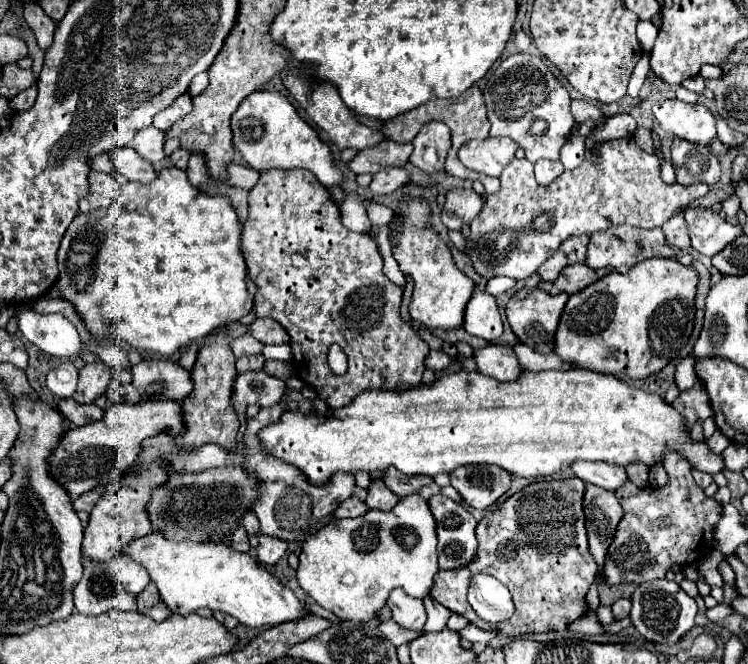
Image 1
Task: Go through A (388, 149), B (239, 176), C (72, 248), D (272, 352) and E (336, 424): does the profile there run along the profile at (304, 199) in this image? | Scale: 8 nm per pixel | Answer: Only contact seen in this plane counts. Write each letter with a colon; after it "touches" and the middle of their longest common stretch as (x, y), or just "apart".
A: apart
B: touches (256, 183)
C: touches (241, 249)
D: touches (291, 352)
E: touches (376, 389)

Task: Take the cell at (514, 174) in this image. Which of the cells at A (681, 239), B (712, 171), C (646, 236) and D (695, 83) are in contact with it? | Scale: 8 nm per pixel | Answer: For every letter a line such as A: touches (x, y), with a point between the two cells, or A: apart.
A: touches (670, 217)
B: touches (692, 183)
C: touches (626, 224)
D: apart

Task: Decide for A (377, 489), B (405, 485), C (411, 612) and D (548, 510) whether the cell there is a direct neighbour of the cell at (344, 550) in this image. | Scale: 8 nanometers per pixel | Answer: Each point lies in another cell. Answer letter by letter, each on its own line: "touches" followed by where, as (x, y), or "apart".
A: touches (388, 509)
B: touches (408, 495)
C: touches (404, 592)
D: touches (432, 581)

